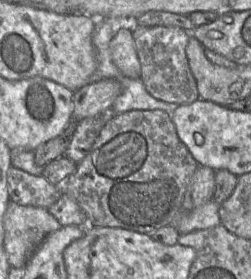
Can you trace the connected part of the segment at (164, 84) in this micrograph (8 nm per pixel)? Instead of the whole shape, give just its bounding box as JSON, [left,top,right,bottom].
[132,21,199,105]

